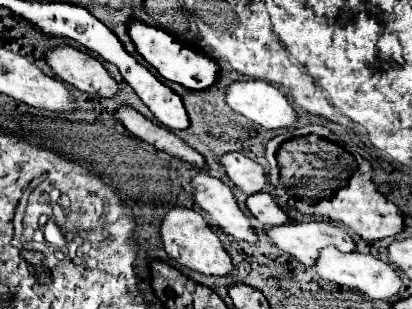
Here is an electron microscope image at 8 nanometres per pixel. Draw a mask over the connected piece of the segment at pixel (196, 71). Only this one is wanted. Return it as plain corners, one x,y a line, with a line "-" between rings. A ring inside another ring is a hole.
131,18
129,24
129,36
137,48
137,52
165,78
165,80
171,80
171,82
177,82
185,88
191,88
191,90
203,90
203,88
209,88
215,78
217,78
217,72
219,72
219,66
201,50
197,50
191,42
189,46
185,46
183,42
179,42
179,38
167,34
165,30
161,28
153,28
137,18

